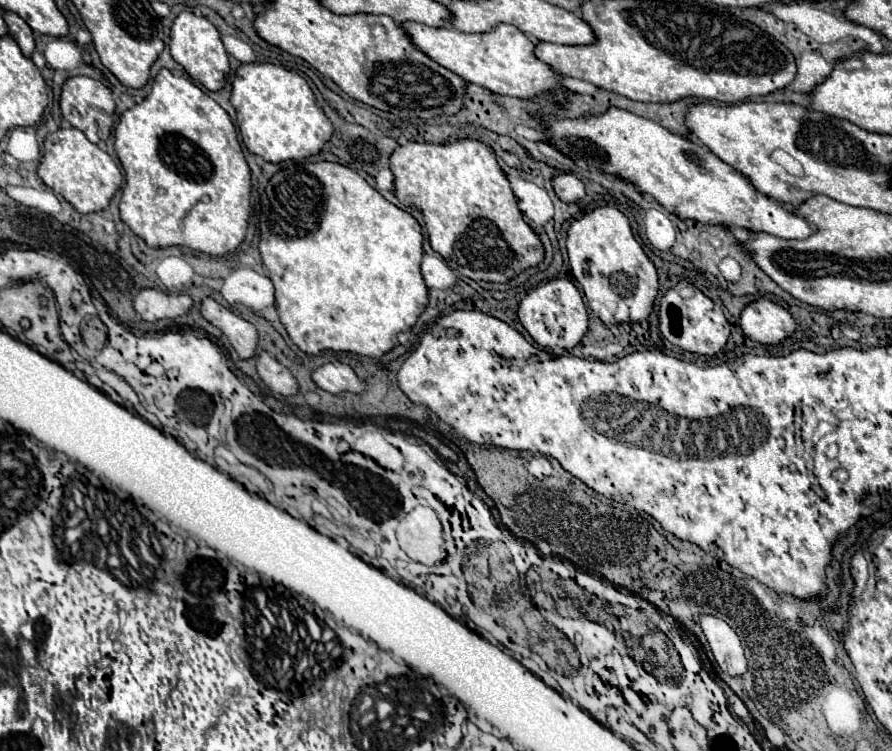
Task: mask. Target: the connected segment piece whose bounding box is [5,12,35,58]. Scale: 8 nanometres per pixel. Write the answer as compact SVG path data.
M5 12L5 22L9 26L9 34L19 44L23 56L31 58L31 54L35 50L35 42L33 42L33 30L29 28L29 24L21 16L17 16L13 12Z

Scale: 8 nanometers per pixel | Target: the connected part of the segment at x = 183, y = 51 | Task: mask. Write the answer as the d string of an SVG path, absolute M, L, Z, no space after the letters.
M181 12L171 28L171 56L175 62L179 62L187 74L205 86L211 92L217 92L225 84L225 76L231 72L229 68L229 56L225 52L225 46L221 42L221 36L217 28L203 16L195 16L193 12Z

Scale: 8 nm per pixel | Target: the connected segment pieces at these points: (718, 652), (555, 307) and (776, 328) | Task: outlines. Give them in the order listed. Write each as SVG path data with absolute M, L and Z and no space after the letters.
M701 616L701 628L709 640L719 668L729 676L743 676L747 672L747 658L733 628L715 616Z
M557 278L549 280L537 288L533 288L519 304L519 320L525 326L525 330L531 334L531 338L545 346L545 348L565 348L571 350L581 342L581 338L587 332L587 310L581 300L579 290L575 288L573 282Z
M767 298L755 300L741 312L741 330L759 344L779 344L797 328L793 316Z

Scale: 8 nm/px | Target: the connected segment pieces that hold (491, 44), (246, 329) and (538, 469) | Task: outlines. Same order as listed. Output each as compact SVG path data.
M401 22L399 24L413 46L427 54L431 60L441 64L443 68L455 72L465 82L479 84L495 94L507 94L515 98L531 98L537 94L545 94L549 90L555 92L555 100L561 100L565 96L565 88L561 86L561 76L555 74L547 64L537 60L533 56L535 44L525 38L523 32L519 32L511 24L497 24L489 32L481 34L465 34L459 30L453 30L449 26L433 28L419 22Z
M207 298L203 302L201 312L213 326L217 326L229 338L229 342L235 348L235 352L239 354L239 358L247 360L247 358L255 356L259 334L257 334L257 328L251 322L233 314L231 310L221 306L213 298Z
M533 456L531 460L529 460L529 472L535 476L535 478L539 478L539 480L543 480L543 478L549 478L551 476L551 472L553 472L553 468L551 468L551 462L545 458L545 456Z

